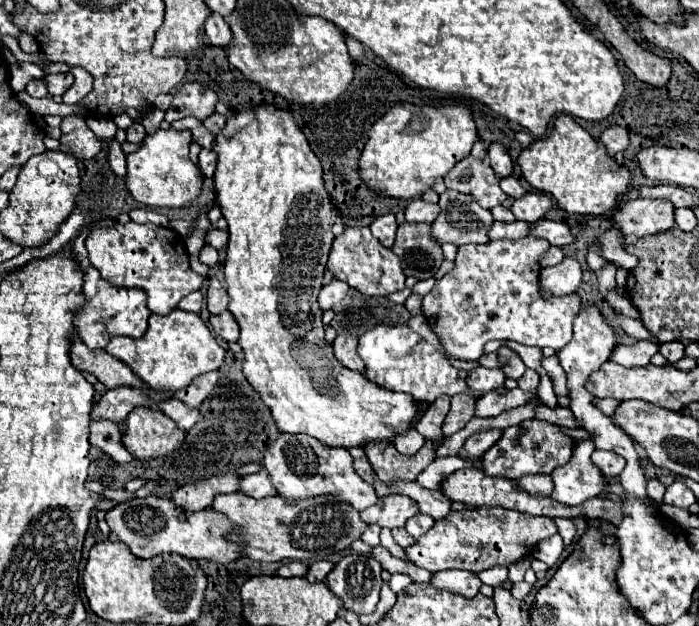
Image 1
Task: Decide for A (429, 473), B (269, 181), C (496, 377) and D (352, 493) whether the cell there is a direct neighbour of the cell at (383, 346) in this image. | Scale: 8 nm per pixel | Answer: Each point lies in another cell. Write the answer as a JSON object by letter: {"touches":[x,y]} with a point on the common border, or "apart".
{"A":"apart","B":{"touches":[398,391]},"C":{"touches":[467,385]},"D":"apart"}

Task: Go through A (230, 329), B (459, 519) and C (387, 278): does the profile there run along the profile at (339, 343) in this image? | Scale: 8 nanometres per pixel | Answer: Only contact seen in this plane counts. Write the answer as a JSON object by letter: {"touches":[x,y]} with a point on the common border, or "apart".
{"A":"apart","B":"apart","C":"apart"}

